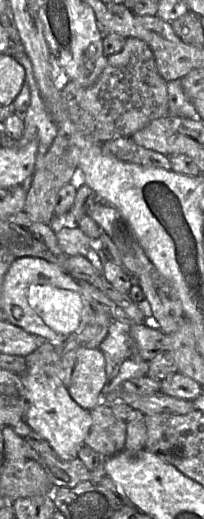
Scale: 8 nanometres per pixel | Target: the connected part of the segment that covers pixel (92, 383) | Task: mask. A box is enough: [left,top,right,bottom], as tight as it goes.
[67,348,106,410]

